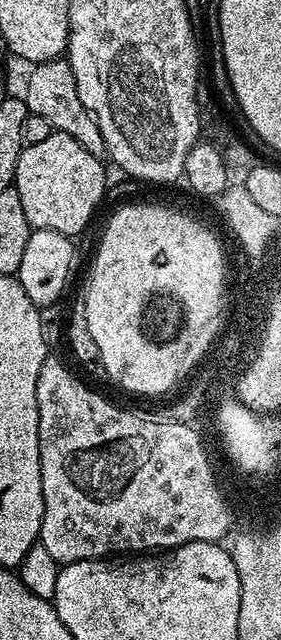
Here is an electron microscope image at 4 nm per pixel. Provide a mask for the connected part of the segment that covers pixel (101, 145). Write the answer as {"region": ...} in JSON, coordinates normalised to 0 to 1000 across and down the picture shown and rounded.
{"region":[[[235,89],[192,91],[171,97],[142,97],[96,122],[96,147],[89,158],[100,173],[125,178],[153,191],[171,191],[185,205],[242,209],[302,231],[302,238],[331,238],[356,250],[381,247],[374,213],[359,213],[359,200],[345,200],[345,188],[288,163],[288,150],[274,150],[274,125],[260,119],[260,106]]]}

